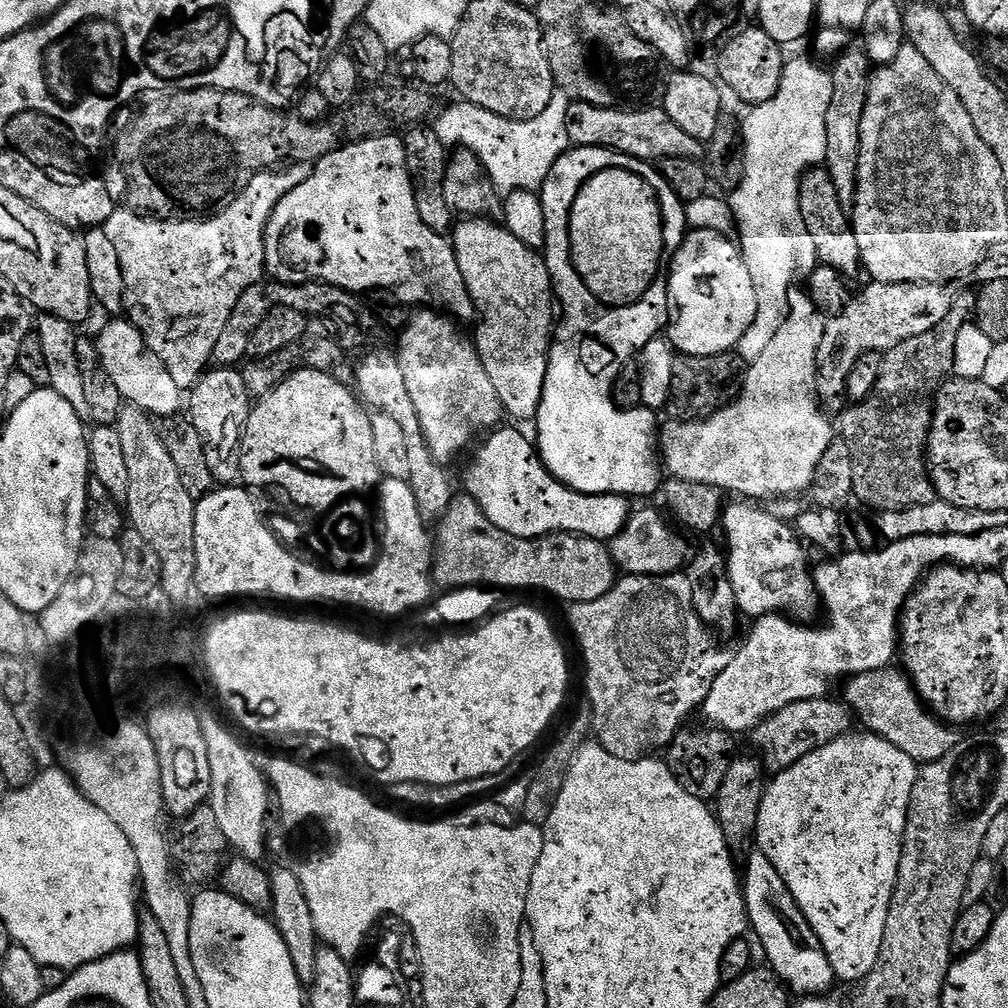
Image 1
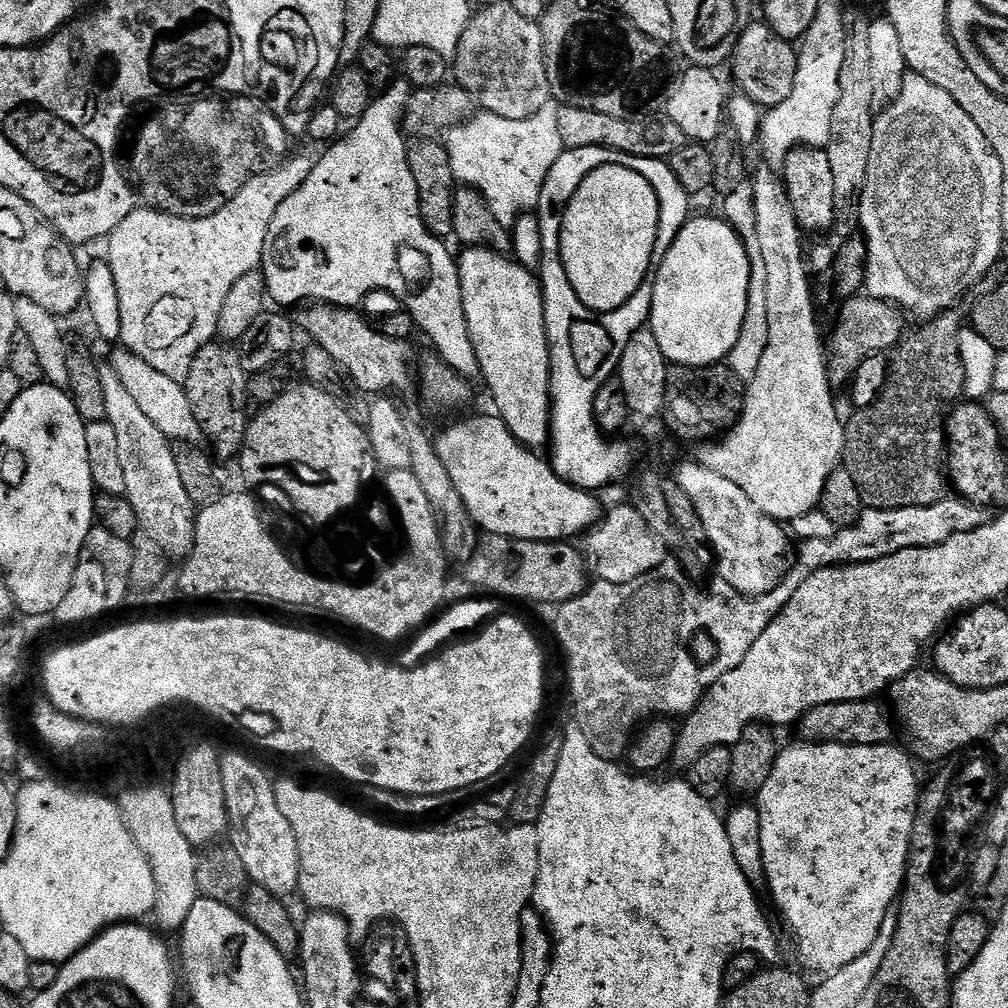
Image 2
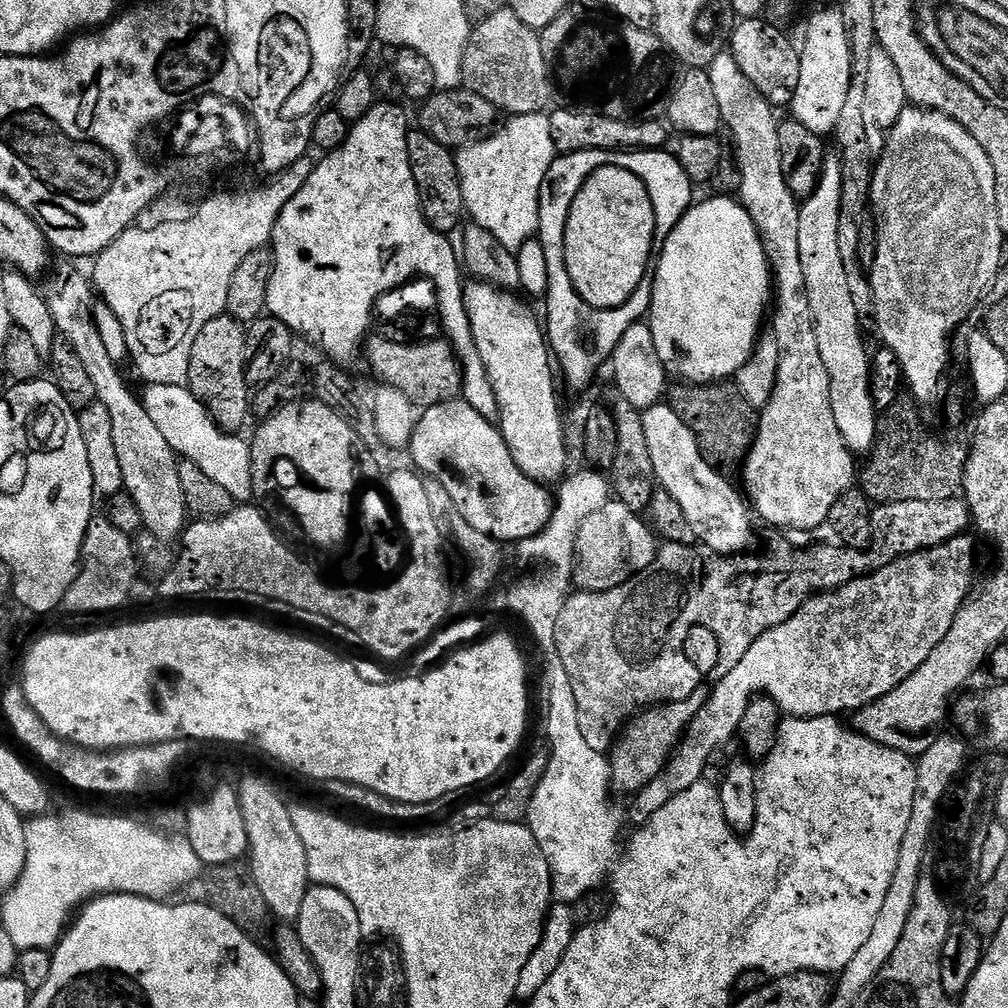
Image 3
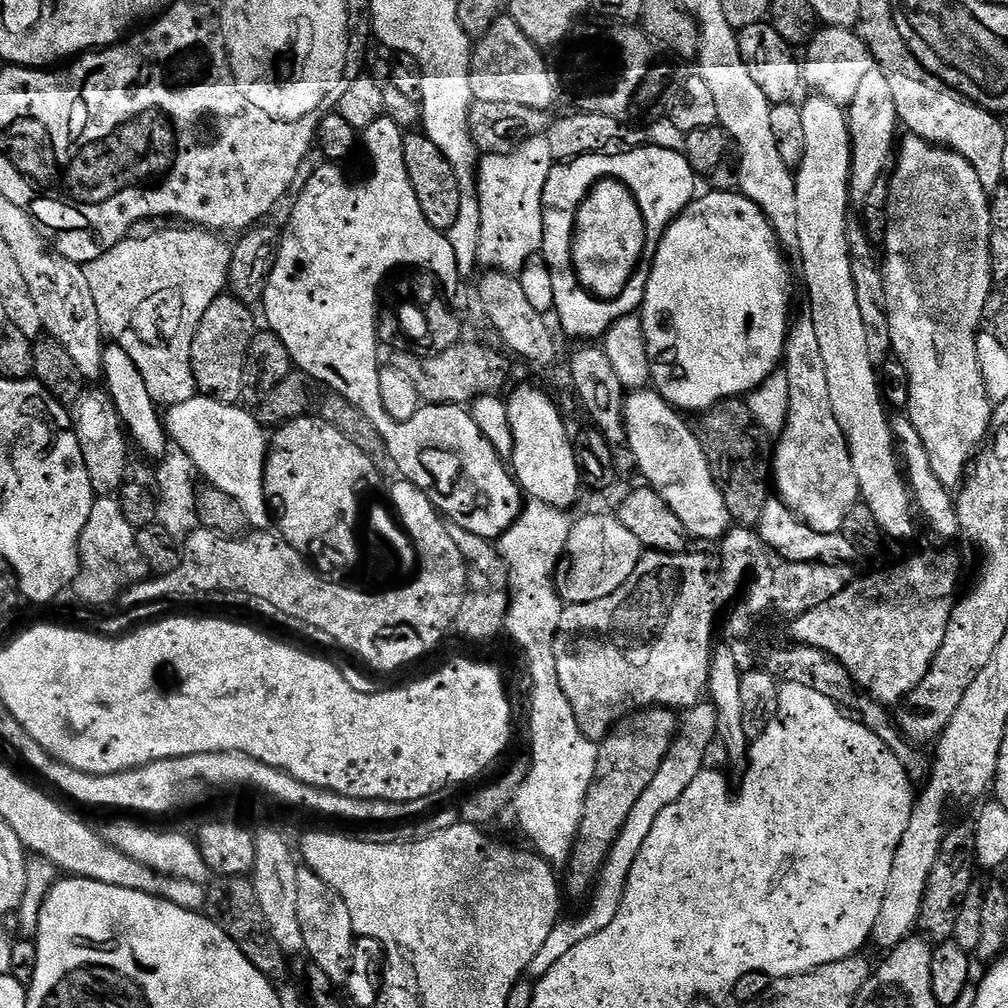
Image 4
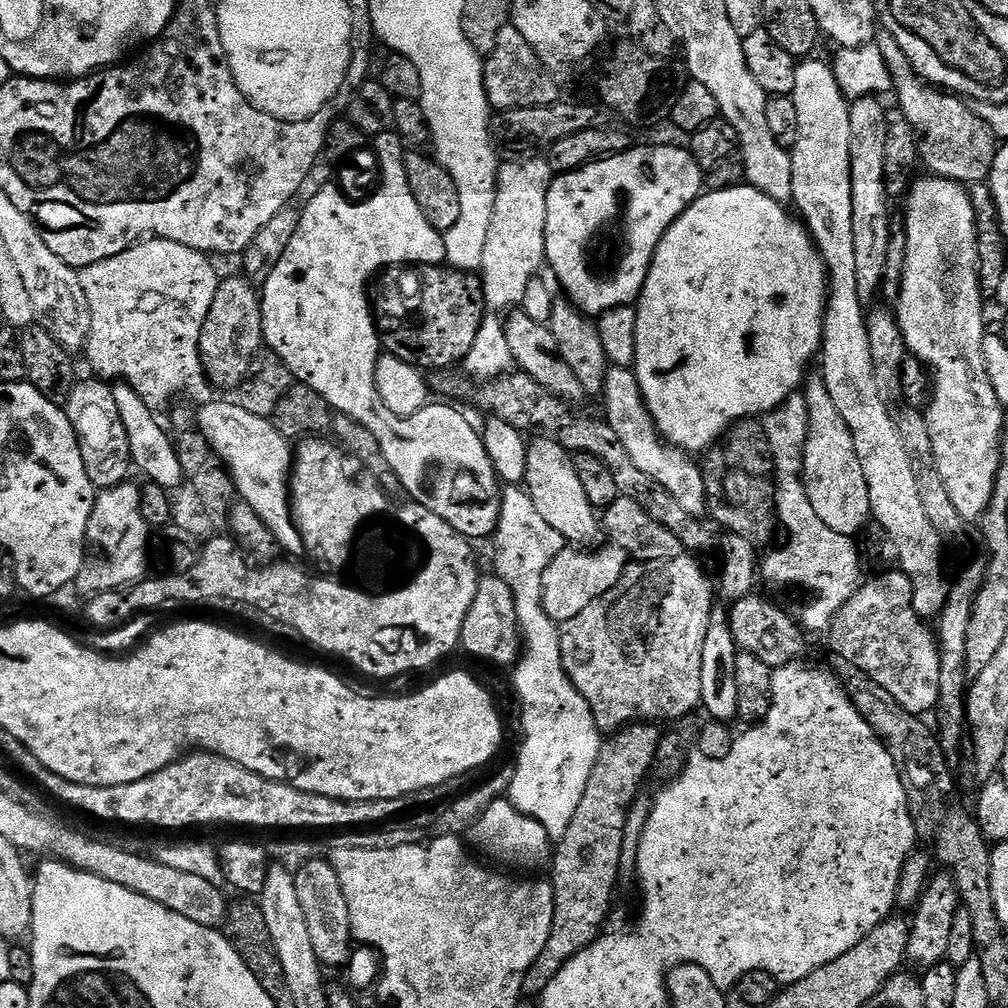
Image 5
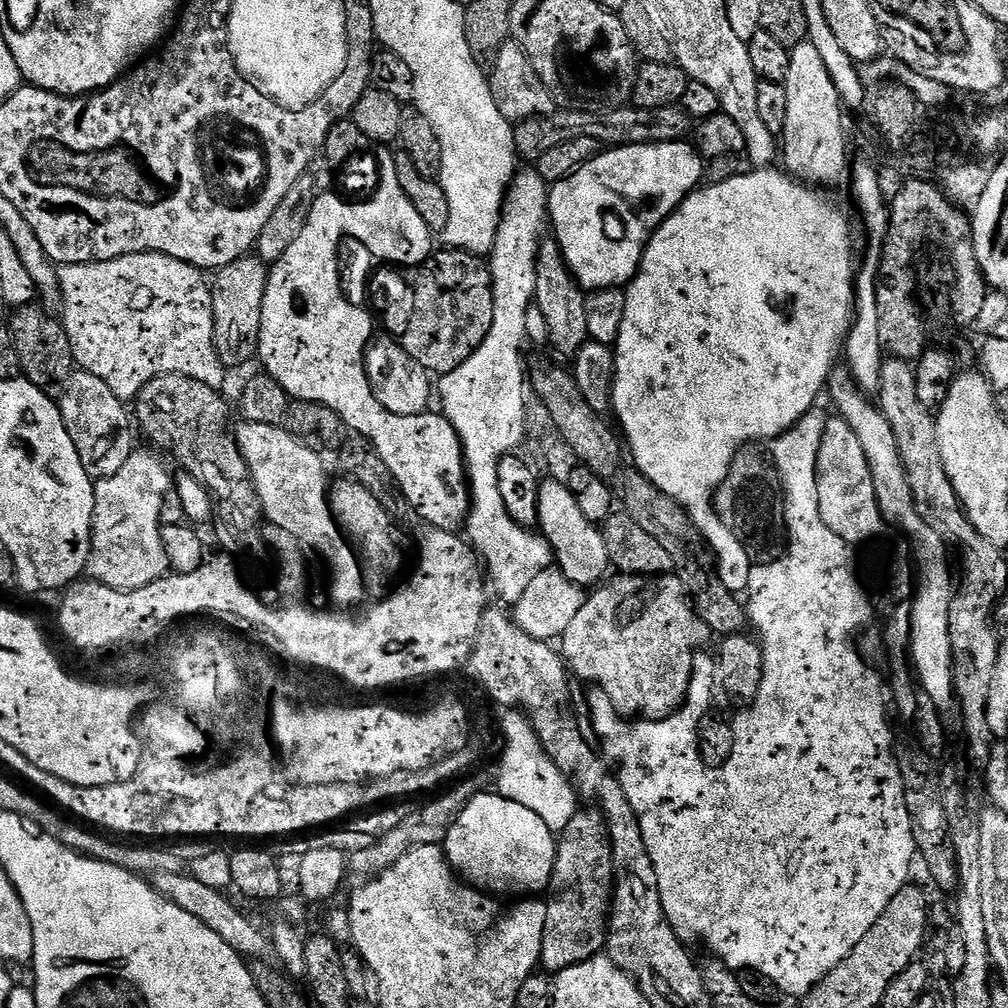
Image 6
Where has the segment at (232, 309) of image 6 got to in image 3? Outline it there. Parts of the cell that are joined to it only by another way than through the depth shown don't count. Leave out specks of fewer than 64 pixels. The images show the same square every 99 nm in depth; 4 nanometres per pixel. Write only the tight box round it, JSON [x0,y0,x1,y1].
[186,314,250,434]

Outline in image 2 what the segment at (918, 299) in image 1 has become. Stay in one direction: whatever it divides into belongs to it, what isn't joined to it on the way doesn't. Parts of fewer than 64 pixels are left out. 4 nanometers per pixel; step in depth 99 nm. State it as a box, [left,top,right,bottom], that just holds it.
[830,294,905,385]

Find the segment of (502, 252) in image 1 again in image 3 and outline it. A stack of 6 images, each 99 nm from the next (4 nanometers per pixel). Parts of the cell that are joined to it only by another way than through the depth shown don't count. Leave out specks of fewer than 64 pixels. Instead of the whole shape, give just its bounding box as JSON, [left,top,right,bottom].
[464,283,568,486]

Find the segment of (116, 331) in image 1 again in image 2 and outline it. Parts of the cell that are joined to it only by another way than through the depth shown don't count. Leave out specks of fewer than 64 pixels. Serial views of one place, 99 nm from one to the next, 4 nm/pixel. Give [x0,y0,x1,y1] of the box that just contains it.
[110,350,202,445]

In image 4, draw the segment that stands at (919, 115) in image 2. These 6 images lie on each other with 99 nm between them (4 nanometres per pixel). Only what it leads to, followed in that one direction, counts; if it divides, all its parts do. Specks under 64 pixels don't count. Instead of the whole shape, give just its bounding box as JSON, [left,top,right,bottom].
[882,134,994,490]

